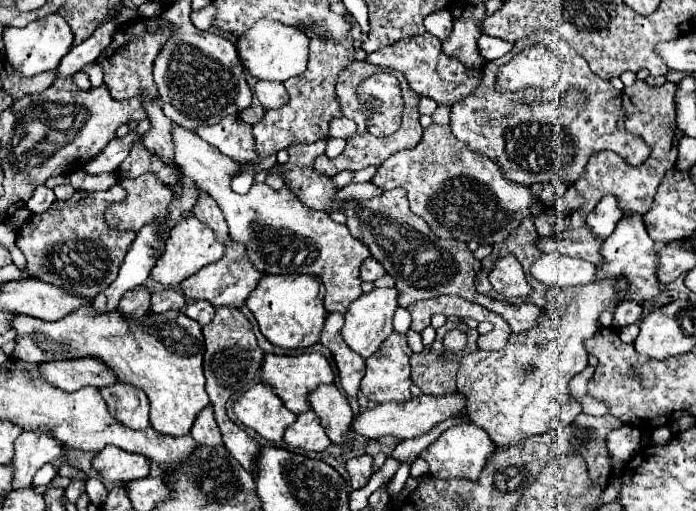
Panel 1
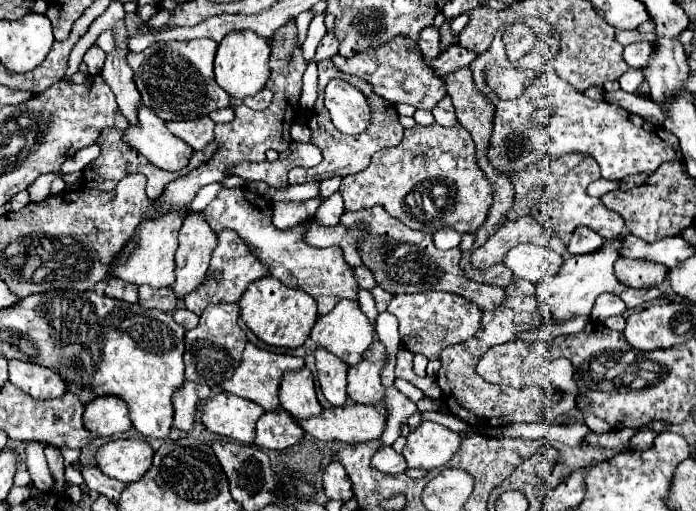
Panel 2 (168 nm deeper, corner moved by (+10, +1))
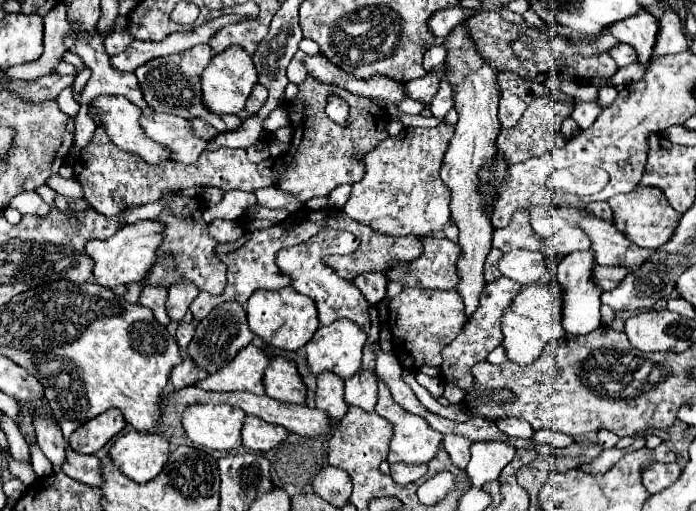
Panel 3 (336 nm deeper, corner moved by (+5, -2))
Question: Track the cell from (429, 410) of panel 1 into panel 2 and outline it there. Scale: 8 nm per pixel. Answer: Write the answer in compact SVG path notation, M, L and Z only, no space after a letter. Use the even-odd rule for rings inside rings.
M352 404L326 408L320 416L312 416L300 426L318 440L340 440L346 444L362 444L378 440L388 424L388 414L382 404Z

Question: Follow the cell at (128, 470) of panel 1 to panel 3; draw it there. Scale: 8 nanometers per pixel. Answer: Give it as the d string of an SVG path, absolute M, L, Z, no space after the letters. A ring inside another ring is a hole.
M129 431L115 439L109 455L129 479L135 483L147 483L161 473L171 449L169 441L157 433Z

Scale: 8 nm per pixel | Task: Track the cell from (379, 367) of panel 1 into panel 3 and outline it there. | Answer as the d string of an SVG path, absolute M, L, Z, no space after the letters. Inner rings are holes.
M357 371L345 381L345 403L363 411L373 411L377 403L377 379L371 371Z

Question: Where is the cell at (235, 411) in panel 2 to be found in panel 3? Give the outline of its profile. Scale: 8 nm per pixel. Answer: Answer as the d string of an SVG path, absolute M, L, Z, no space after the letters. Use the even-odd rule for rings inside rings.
M189 405L183 411L185 435L199 449L231 451L241 447L241 423L245 413L231 405Z

